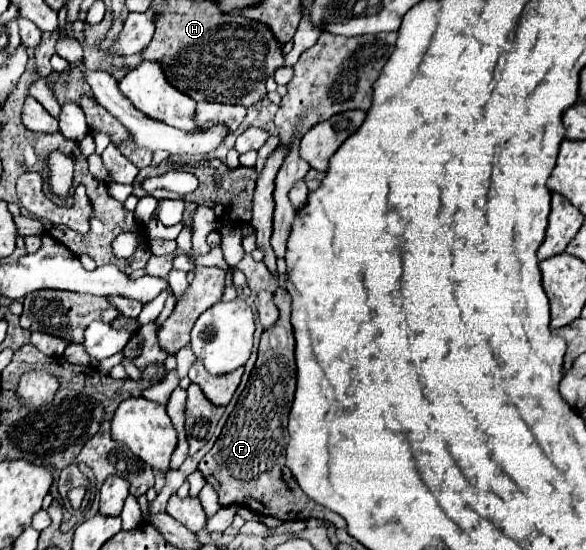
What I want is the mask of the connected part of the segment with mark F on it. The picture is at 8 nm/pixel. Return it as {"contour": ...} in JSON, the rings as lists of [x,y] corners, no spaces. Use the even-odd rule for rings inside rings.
{"contour":[[[278,287],[274,291],[274,301],[280,309],[280,317],[270,329],[266,329],[262,333],[258,359],[256,359],[254,371],[248,379],[248,385],[244,387],[234,411],[230,413],[230,417],[222,429],[222,435],[216,439],[214,447],[202,457],[198,469],[202,471],[204,479],[218,491],[218,501],[224,507],[240,505],[240,507],[246,507],[260,515],[270,515],[270,517],[276,517],[282,521],[298,521],[298,505],[308,505],[308,509],[312,509],[312,515],[332,521],[336,525],[336,529],[340,529],[340,527],[346,527],[346,521],[338,513],[332,513],[332,511],[324,509],[322,505],[316,505],[308,495],[304,495],[300,491],[300,487],[298,487],[298,493],[294,493],[284,479],[284,457],[286,457],[286,445],[288,445],[288,413],[292,407],[294,391],[296,391],[296,359],[294,359],[296,343],[294,343],[294,339],[290,339],[290,335],[294,333],[292,323],[290,323],[290,311],[292,311],[290,293],[282,287]]]}

